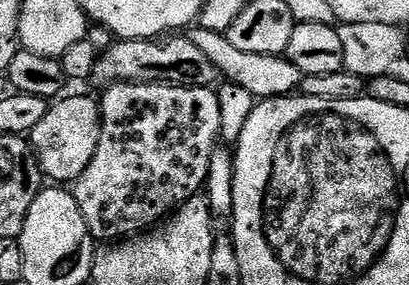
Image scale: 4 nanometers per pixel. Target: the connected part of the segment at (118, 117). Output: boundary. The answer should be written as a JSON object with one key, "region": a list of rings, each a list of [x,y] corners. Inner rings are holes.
{"region":[[[118,82],[109,85],[103,90],[104,98],[99,98],[100,106],[100,138],[98,139],[98,151],[94,151],[94,159],[82,171],[82,175],[74,183],[74,196],[78,207],[82,211],[82,219],[86,219],[86,227],[92,232],[93,238],[100,243],[116,243],[129,235],[139,235],[163,222],[173,211],[180,208],[184,202],[197,196],[204,189],[204,180],[208,178],[210,171],[210,155],[218,147],[216,141],[220,137],[220,124],[224,121],[224,113],[220,110],[220,101],[216,98],[215,88],[192,88],[178,84],[128,84]]]}

